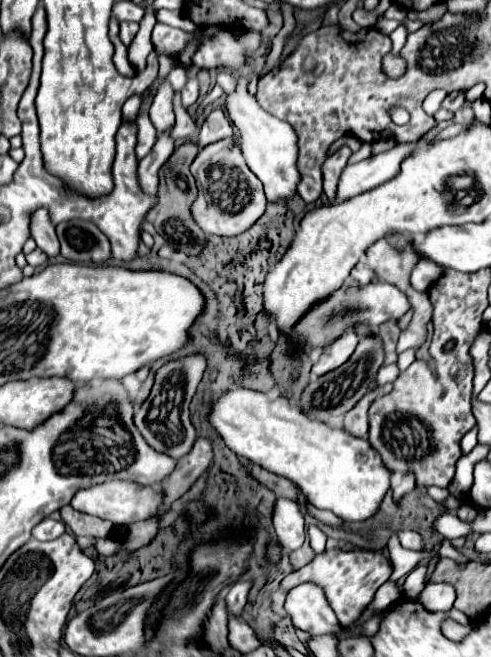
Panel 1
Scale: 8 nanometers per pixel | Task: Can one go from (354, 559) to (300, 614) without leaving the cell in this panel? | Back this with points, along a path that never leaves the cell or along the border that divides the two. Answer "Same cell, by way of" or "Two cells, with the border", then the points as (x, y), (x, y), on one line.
Two cells, with the border (288, 591), (291, 591), (295, 586), (303, 582), (314, 582), (321, 585), (333, 612), (336, 614), (340, 628)

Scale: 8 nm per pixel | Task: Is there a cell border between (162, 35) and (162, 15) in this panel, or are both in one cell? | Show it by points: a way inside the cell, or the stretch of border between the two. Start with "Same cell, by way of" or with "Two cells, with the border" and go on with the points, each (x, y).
Two cells, with the border (158, 22), (164, 22), (169, 26), (180, 28), (181, 30), (184, 30), (188, 33), (194, 33), (194, 31), (198, 31), (200, 29)

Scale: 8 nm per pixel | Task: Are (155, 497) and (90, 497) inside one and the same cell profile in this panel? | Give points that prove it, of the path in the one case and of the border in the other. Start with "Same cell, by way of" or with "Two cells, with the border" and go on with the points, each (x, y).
Same cell, by way of (123, 506)

